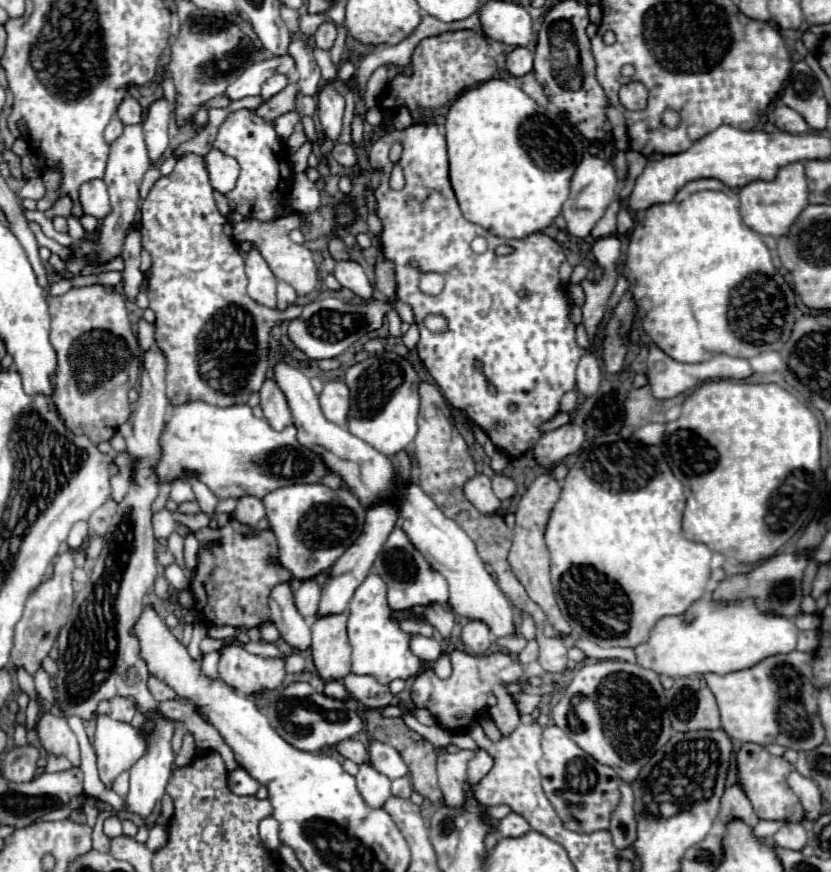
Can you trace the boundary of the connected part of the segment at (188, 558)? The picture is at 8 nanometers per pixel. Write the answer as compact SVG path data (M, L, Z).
M186 536L186 540L184 540L184 568L194 570L198 548L200 548L200 542L194 536Z

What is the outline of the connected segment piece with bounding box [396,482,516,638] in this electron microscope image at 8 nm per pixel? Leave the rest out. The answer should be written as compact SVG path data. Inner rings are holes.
M416 482L400 488L396 494L398 494L400 516L404 518L402 528L412 540L412 544L416 546L416 550L420 550L422 556L428 560L428 564L446 578L450 590L448 604L452 606L452 610L458 612L460 616L466 616L468 620L484 622L498 638L516 634L514 606L502 594L496 580L486 572L484 562L480 560L476 546L468 538L468 534L454 520L446 518L442 510L432 502L432 498L428 498L420 490Z

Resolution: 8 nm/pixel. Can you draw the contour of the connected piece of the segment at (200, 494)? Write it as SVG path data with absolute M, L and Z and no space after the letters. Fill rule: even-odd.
M184 474L184 478L186 478L186 480L190 480L190 485L192 486L192 490L194 490L201 512L206 513L215 520L218 520L218 524L220 524L220 526L224 526L224 524L228 522L228 514L218 513L216 511L218 503L216 496L208 490L202 482L198 482L194 476Z

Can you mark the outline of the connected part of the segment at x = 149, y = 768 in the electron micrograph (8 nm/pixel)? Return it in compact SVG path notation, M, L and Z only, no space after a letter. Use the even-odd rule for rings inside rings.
M148 712L146 718L154 720L150 726L152 728L152 734L156 734L148 746L148 752L130 768L130 792L126 796L126 810L132 812L132 814L138 814L140 818L148 818L156 806L156 802L162 800L164 796L164 790L166 790L166 784L170 780L170 774L172 774L172 762L174 762L174 752L172 752L172 746L170 746L170 740L172 740L172 722L166 720L160 712Z

